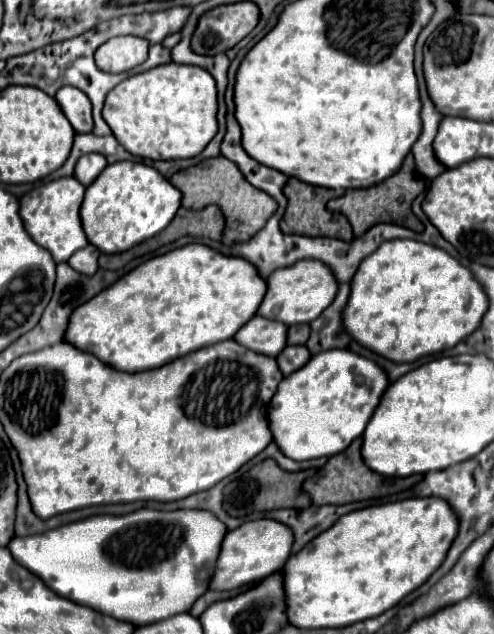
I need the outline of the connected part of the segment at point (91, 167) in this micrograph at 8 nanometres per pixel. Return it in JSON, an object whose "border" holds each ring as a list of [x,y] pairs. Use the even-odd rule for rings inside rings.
{"border":[[[88,153],[84,157],[78,159],[76,163],[76,171],[74,171],[74,177],[84,183],[84,185],[90,185],[106,167],[108,163],[104,161],[104,157],[100,157],[100,153]]]}

